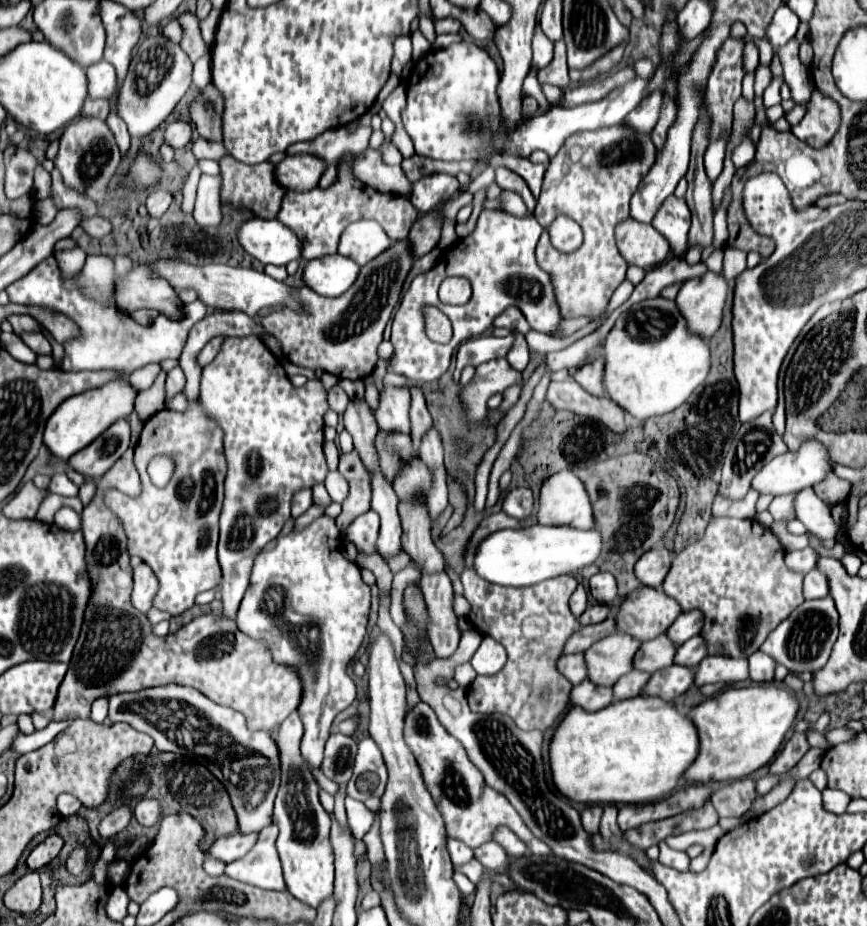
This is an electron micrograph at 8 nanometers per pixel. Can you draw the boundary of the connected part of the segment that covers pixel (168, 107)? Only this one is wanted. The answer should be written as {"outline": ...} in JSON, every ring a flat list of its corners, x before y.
{"outline":[[155,35,139,43,115,103,117,115,127,123,131,137,149,135,169,117,169,113,175,109,175,105,181,101,191,85,191,69,193,65,189,57,179,45,171,43,167,37]]}

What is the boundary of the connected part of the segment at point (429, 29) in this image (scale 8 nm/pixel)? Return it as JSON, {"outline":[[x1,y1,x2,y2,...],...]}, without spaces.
{"outline":[[419,11,419,31,429,39,429,41,433,41,435,39,435,31,433,31,433,21,425,15,425,13,421,13]]}

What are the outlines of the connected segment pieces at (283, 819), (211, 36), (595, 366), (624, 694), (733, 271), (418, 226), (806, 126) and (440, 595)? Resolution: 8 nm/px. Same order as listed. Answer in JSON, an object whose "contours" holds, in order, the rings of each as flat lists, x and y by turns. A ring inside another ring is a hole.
{"contours":[[[291,713,283,723,275,741,281,755,281,787,275,799,275,811,272,820,279,827,277,851,283,865,283,875,287,891,317,909,325,899,333,895,333,849,329,843,331,819,329,813,319,803,319,785,311,777,309,765,301,757,299,741,303,735,303,723,297,713]],[[213,9,205,19,201,19,201,21,199,21,201,37,203,37,203,41,205,41,205,45,207,45,207,47,211,47,211,45,213,45,213,41,215,41,215,29,217,29,217,25,219,25,219,13,221,13,221,11]],[[595,359,593,363,585,363,581,369,575,371,575,381,591,395,597,397,605,397,605,385,603,385,603,369,605,369,605,361,603,359]],[[631,671,631,673,623,675,623,677,615,683,615,687,613,687,613,697,615,697,615,701,631,699,631,697,641,695,643,685,647,685,649,679,651,679,651,673,643,673,643,671]],[[726,246,724,249,723,275,727,282,734,280,746,269,747,253,739,249]],[[433,211,427,217,415,221,407,237,413,259,419,259,427,255,431,249,435,249,439,243,439,237,441,237,441,219,437,219]],[[813,91,809,109,803,117,803,121,795,127,791,127,793,135,803,141,831,141,835,131,839,127,839,107,833,99,821,95,819,91]],[[441,571,441,573,433,573,433,575,423,575,421,577,421,585,423,585,423,595,431,613,431,641,435,647,437,657,445,659,451,657,459,645,459,619,451,609,451,601,453,601,453,587,449,577]]]}

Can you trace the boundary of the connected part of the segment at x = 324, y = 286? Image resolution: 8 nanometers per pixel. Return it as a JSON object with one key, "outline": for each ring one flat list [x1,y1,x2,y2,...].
{"outline":[[335,253,309,261,303,273,303,281,319,295,339,297,351,289,355,277,359,277,359,269,361,267,355,265,355,261]]}

